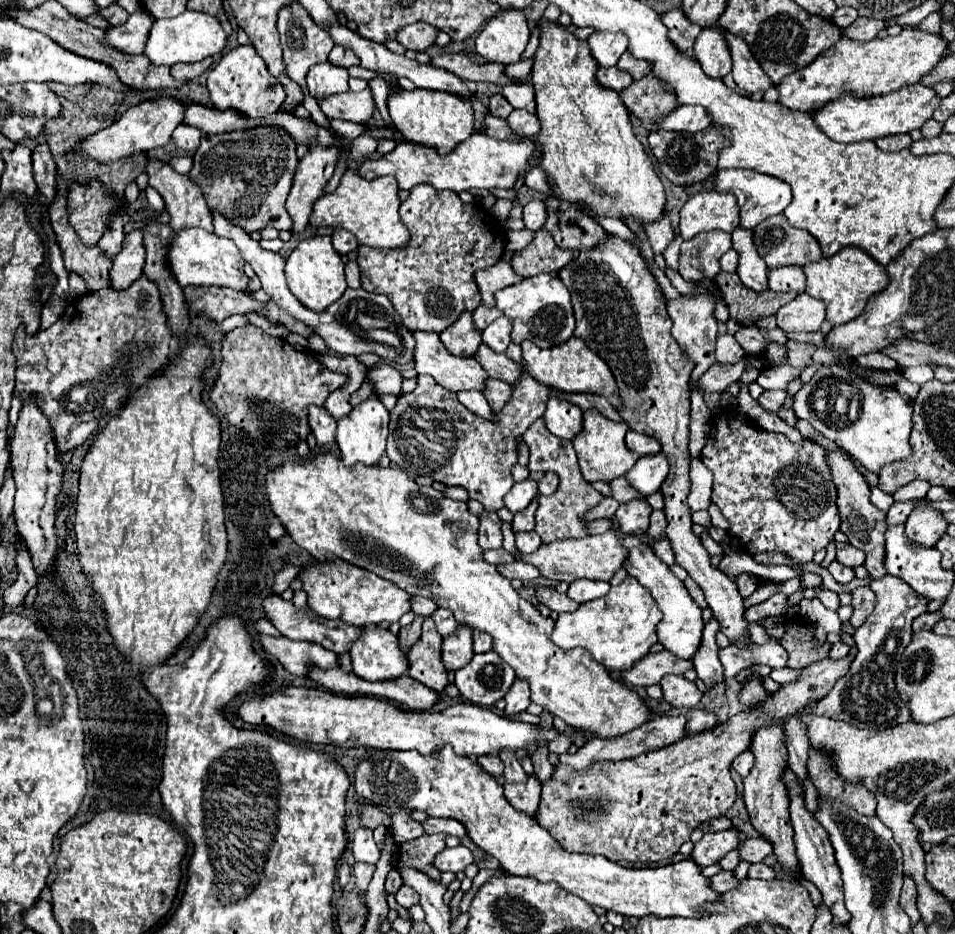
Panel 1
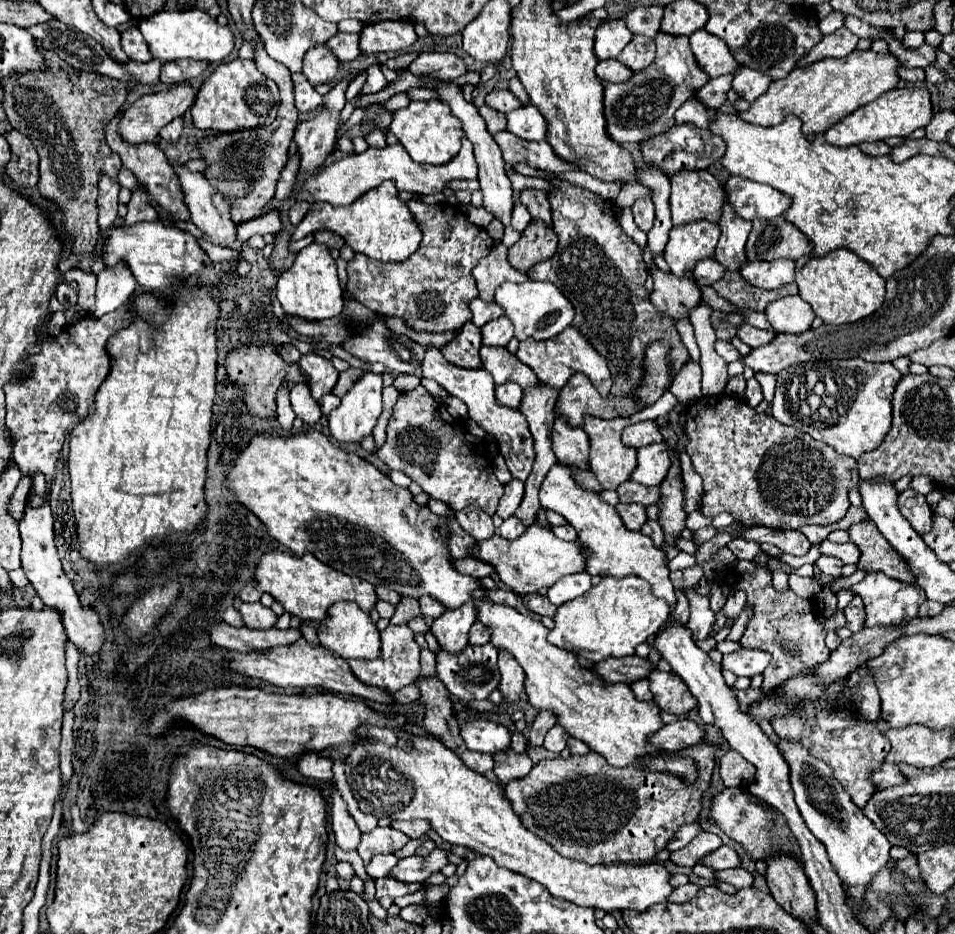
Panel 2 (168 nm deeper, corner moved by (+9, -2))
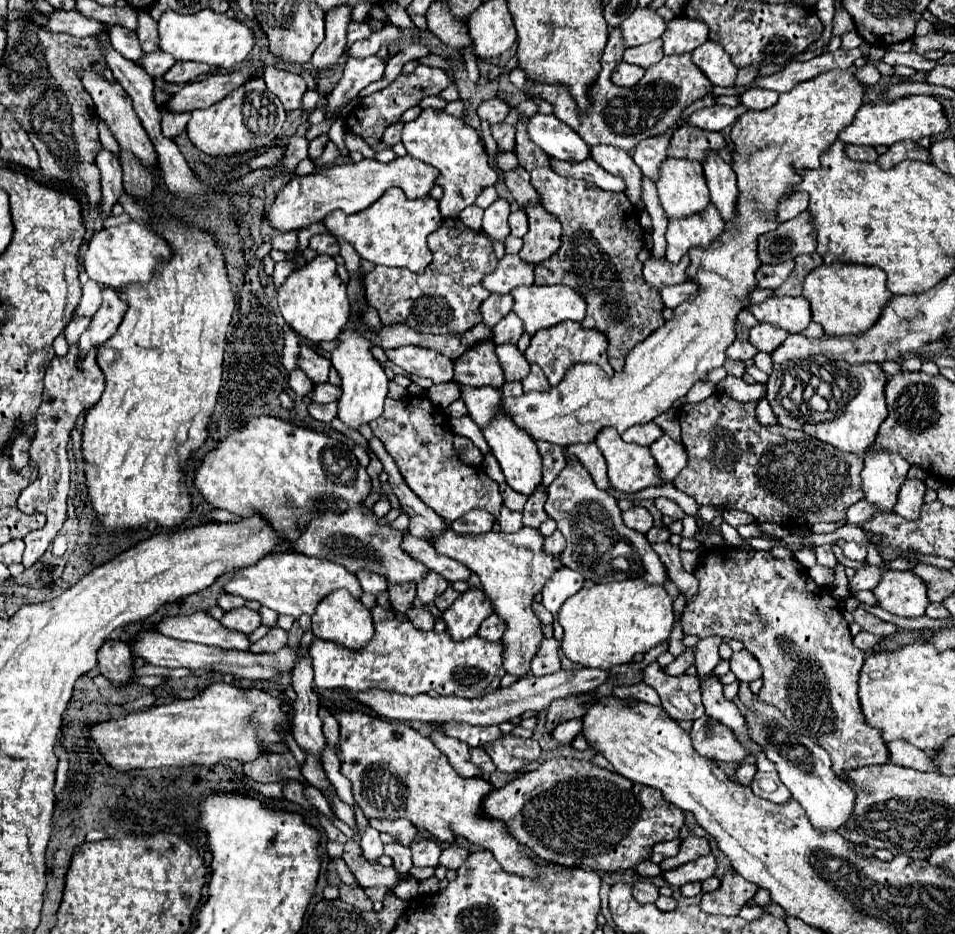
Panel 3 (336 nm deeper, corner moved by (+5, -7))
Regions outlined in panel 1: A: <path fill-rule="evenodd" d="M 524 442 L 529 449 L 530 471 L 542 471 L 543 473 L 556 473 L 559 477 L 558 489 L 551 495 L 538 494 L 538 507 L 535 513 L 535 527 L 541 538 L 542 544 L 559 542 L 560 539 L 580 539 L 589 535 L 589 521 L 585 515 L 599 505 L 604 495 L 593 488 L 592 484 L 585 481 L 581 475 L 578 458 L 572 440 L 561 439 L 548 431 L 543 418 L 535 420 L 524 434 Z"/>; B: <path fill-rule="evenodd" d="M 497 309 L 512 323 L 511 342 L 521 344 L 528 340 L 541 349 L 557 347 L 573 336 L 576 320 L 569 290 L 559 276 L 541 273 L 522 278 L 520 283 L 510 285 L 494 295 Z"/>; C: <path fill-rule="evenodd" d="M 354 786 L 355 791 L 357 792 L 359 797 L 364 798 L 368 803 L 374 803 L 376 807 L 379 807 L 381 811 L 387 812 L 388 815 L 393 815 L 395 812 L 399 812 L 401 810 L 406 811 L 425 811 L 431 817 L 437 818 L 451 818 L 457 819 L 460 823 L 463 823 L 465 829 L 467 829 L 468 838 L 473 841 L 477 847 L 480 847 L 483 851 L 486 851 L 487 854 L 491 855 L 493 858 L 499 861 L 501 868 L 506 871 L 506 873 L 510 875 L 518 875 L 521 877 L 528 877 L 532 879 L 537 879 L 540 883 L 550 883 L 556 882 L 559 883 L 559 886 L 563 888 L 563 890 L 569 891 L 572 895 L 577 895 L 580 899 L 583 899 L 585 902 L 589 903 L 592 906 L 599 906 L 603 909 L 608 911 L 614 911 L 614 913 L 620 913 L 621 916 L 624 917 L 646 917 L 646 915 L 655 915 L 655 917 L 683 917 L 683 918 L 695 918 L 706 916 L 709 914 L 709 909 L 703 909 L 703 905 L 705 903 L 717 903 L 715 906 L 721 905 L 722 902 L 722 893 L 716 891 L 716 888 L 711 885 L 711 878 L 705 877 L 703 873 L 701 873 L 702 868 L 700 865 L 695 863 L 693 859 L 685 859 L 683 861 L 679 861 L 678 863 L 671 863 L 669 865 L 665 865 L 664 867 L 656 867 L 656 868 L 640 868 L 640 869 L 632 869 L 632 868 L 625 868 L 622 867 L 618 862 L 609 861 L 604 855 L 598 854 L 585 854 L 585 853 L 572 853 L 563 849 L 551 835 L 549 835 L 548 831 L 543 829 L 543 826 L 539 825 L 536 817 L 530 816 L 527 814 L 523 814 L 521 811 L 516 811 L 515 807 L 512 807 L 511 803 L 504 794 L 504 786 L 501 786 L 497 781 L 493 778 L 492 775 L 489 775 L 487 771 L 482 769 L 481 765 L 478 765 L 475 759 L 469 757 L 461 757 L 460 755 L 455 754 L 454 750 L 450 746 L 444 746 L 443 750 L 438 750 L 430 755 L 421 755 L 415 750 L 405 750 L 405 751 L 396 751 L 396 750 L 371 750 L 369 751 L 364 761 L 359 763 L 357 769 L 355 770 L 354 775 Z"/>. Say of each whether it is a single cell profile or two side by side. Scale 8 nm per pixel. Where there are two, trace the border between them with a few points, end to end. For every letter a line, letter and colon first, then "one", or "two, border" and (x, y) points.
A: one
B: one
C: one

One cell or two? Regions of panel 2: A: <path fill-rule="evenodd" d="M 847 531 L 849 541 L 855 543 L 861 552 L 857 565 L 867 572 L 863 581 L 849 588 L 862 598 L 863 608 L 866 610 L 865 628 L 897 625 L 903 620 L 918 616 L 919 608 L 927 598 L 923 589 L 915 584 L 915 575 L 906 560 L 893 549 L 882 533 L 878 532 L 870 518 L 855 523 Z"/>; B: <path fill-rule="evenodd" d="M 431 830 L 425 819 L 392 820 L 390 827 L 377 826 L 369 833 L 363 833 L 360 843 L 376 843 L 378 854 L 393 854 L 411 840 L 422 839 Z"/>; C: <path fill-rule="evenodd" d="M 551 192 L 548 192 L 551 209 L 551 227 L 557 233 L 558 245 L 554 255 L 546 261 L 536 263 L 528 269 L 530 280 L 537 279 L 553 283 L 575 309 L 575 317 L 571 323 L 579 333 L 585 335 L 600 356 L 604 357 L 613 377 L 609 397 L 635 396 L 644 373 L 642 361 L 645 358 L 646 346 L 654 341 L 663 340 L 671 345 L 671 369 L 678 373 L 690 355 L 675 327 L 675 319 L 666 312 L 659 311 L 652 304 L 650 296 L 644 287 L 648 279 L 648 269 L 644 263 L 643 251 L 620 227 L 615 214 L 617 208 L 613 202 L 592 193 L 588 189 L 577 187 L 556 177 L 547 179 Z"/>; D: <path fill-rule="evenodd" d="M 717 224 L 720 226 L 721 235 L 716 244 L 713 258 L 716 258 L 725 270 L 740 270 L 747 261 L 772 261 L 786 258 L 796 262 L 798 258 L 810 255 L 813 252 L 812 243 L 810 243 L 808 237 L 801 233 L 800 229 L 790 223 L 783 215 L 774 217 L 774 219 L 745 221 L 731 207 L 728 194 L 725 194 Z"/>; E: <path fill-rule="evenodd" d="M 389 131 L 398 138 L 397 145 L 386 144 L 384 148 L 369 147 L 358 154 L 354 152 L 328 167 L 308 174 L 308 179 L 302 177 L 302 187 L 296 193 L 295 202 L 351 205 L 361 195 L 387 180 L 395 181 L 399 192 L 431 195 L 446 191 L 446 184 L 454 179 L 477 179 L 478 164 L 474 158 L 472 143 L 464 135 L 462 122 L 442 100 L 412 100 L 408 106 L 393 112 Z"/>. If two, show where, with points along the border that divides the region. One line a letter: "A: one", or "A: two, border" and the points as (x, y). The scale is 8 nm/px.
A: two, border (867, 572), (878, 570), (891, 578), (914, 584)
B: two, border (390, 826), (404, 832), (410, 838)
C: one
D: two, border (751, 222), (744, 246), (744, 256), (747, 260)
E: two, border (464, 135), (460, 140), (458, 152), (444, 164), (439, 165), (414, 160), (399, 143)

